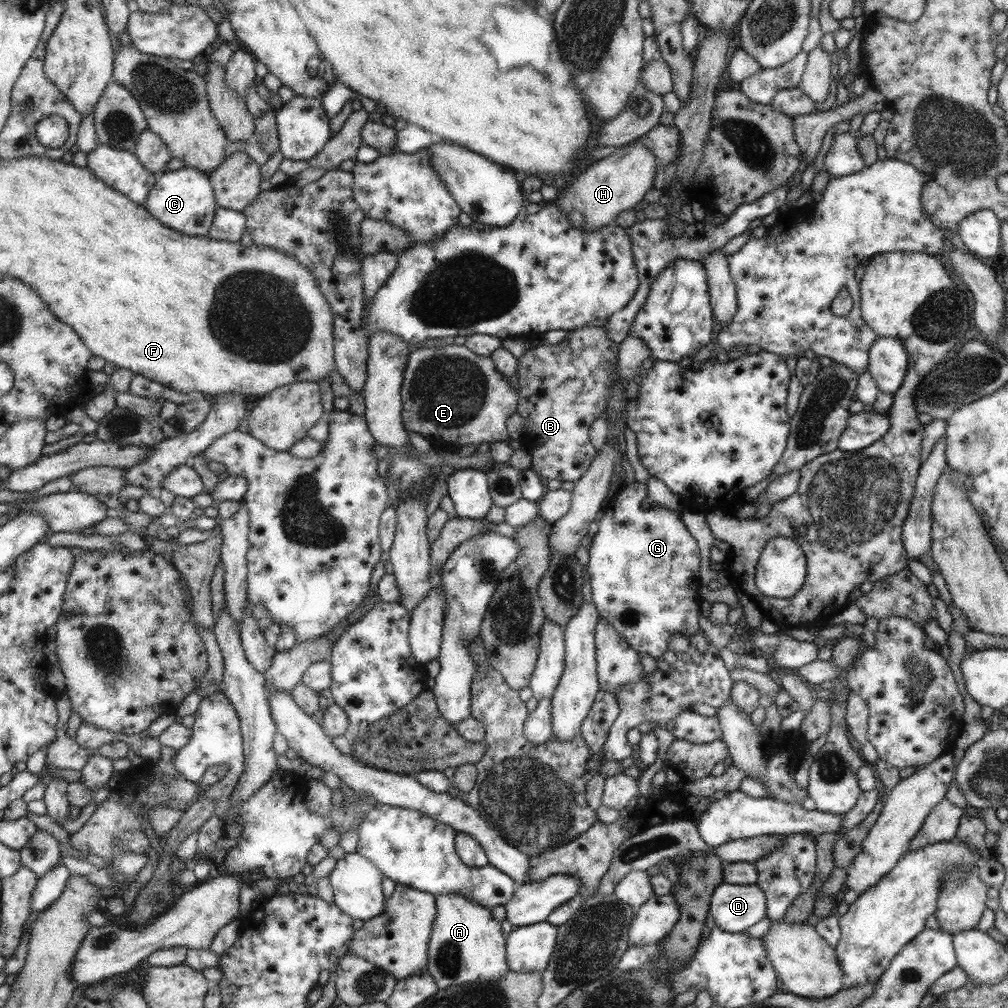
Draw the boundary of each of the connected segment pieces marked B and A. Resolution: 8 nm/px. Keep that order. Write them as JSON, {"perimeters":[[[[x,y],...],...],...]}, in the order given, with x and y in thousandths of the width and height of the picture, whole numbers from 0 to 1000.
{"perimeters":[[[[578,323],[564,327],[563,333],[549,344],[528,343],[514,356],[514,384],[516,402],[513,411],[521,417],[521,427],[515,436],[517,443],[525,443],[526,466],[541,476],[571,479],[576,475],[590,454],[590,446],[584,440],[584,423],[597,412],[603,385],[607,382],[605,371],[612,364],[613,340],[601,332],[597,323]]],[[[444,885],[434,890],[434,907],[424,937],[424,965],[435,982],[459,975],[476,975],[503,966],[501,931],[483,900],[470,896],[457,886]]]]}

